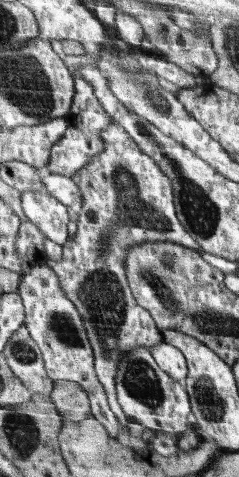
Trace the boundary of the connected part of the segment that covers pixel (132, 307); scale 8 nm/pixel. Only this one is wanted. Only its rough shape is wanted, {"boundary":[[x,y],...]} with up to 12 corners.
{"boundary":[[119,123],[73,178],[46,191],[79,207],[63,261],[109,404],[120,359],[163,331],[133,294],[131,247],[201,245],[173,183]]}

